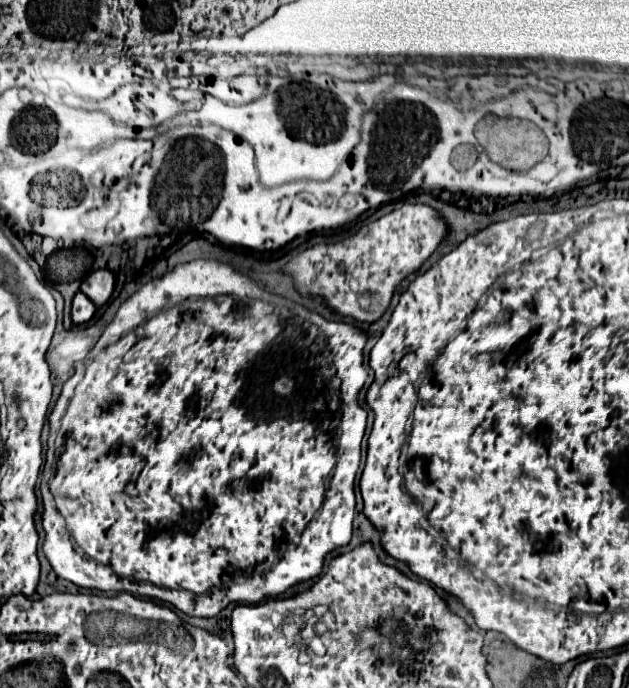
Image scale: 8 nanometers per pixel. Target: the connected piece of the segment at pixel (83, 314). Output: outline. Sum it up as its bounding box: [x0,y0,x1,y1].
[72,292,96,324]

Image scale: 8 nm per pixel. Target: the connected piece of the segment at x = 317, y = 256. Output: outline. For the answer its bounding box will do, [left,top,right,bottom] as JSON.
[284,204,448,324]

